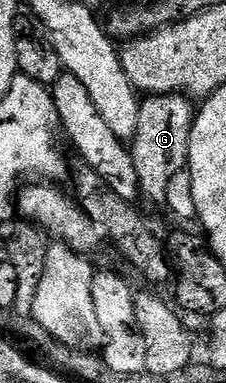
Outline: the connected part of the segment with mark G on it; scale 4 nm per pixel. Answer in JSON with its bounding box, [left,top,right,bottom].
[129,94,196,203]

